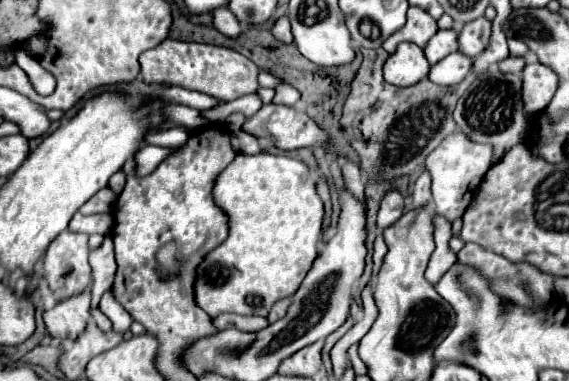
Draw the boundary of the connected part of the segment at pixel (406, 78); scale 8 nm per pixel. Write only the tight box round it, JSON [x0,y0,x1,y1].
[384,42,430,86]

